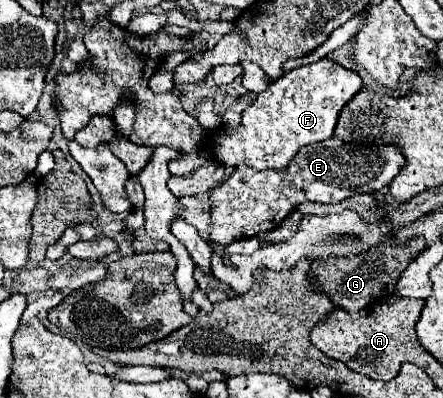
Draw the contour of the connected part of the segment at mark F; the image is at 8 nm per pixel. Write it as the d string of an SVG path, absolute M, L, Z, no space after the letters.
M331 58L289 70L263 90L257 100L243 112L241 126L235 130L219 128L207 136L205 144L213 146L217 160L225 166L251 166L257 170L285 168L299 148L333 136L341 108L361 90L361 76Z

